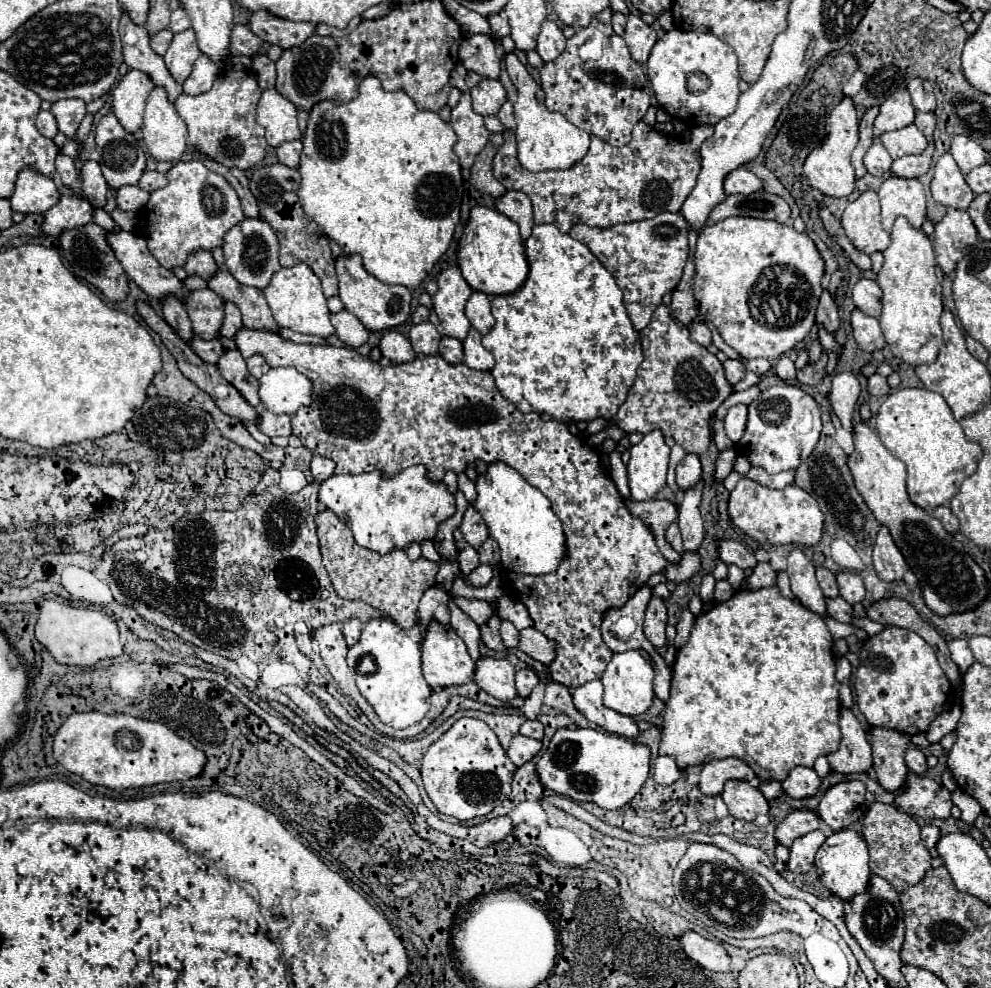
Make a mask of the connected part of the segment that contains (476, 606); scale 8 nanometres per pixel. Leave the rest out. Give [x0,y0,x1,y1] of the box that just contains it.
[454,598,492,626]

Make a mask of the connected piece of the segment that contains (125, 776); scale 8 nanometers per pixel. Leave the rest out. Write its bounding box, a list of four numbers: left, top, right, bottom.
[54,712,208,790]

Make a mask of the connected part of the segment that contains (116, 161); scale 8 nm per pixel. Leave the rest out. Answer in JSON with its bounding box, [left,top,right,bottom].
[96,114,146,190]

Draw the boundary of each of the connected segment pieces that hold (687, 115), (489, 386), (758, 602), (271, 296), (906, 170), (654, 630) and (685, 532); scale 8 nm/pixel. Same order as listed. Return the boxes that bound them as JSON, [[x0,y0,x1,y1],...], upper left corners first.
[[646,32,738,128],[234,328,670,688],[660,586,840,780],[262,264,334,338],[892,140,934,178],[644,596,668,648],[678,480,704,552]]

